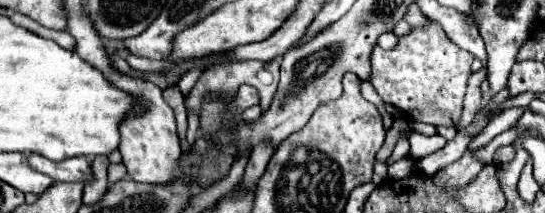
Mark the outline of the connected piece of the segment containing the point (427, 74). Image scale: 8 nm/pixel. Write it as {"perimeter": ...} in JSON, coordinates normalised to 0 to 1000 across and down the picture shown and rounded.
{"perimeter":[[[783,99],[776,127],[754,127],[754,146],[739,174],[732,174],[728,221],[706,239],[695,211],[684,221],[681,249],[681,399],[688,408],[692,446],[703,474],[714,474],[725,493],[750,568],[772,568],[772,577],[791,577],[798,596],[817,587],[817,596],[839,596],[846,568],[846,521],[850,521],[850,455],[857,418],[857,380],[864,362],[864,296],[868,258],[846,221],[839,221],[809,136],[802,99]]]}

